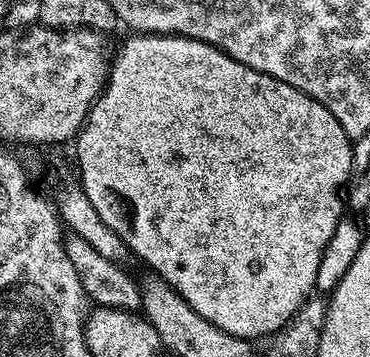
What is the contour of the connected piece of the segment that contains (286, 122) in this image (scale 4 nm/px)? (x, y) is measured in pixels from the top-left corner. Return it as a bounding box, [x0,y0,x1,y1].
[74,33,353,339]

